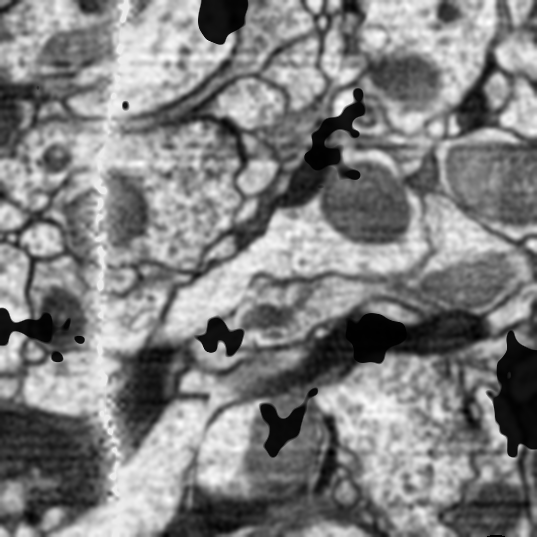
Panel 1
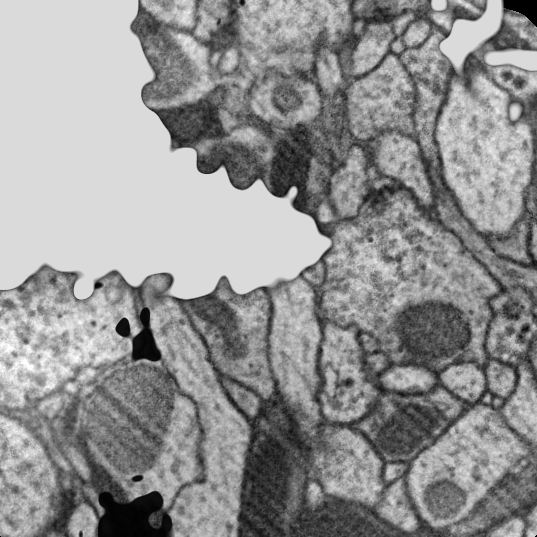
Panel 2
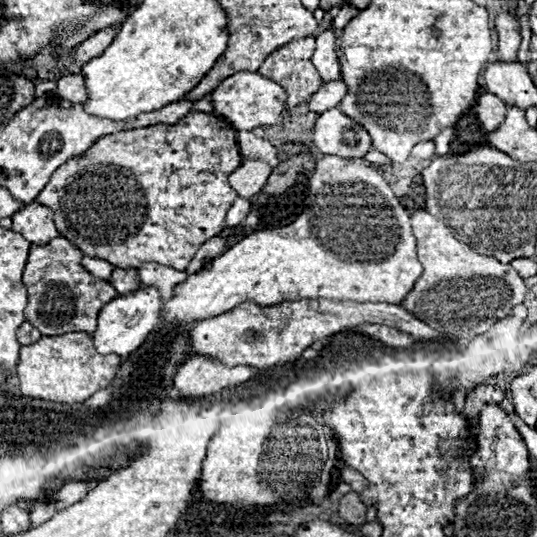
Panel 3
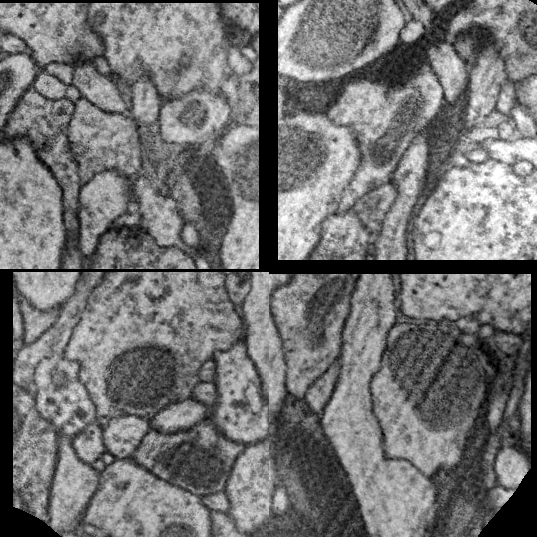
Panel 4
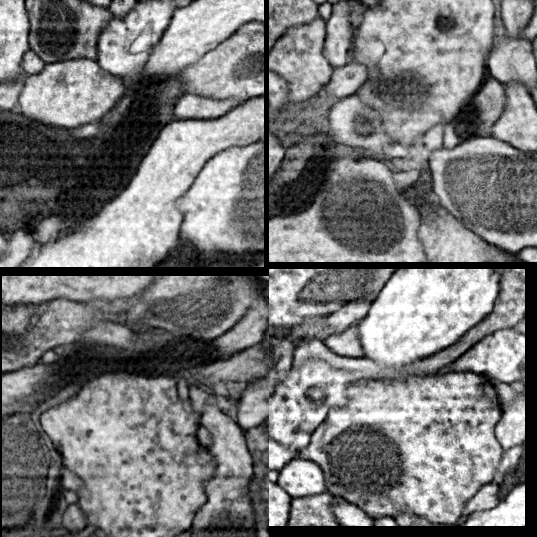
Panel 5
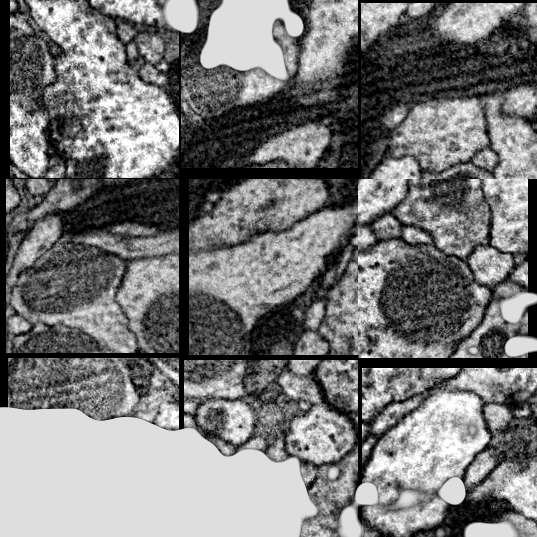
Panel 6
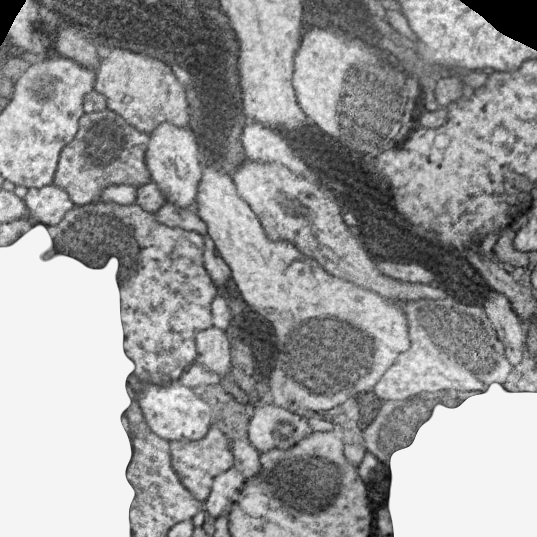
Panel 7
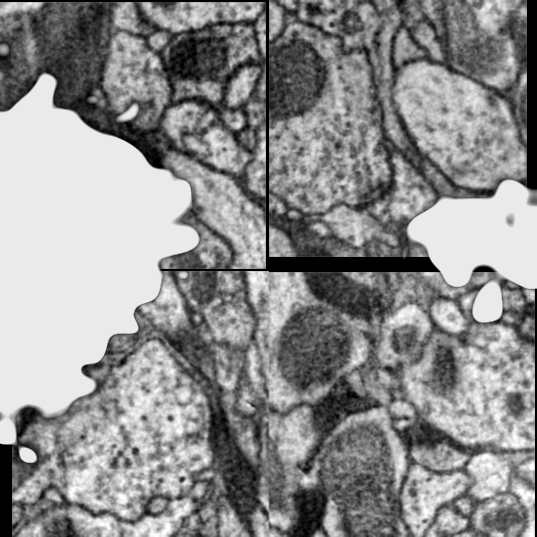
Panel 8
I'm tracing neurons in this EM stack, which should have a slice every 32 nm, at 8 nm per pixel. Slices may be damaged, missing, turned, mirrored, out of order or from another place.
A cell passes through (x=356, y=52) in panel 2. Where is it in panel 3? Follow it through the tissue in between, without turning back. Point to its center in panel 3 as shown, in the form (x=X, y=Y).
(x=326, y=59)

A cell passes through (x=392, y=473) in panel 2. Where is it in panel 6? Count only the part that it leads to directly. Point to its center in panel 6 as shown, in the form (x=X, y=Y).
(x=486, y=158)

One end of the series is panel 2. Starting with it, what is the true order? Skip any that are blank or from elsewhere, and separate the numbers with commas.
2, 4, 8, 5, 1, 7, 3, 6

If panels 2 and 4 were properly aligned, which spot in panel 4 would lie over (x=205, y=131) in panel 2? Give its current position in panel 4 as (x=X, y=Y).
(x=299, y=110)

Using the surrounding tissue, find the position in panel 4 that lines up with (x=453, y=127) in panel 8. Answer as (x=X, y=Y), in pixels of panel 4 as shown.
(x=24, y=233)

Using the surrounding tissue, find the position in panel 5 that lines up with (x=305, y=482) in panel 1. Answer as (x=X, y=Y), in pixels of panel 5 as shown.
(x=34, y=507)

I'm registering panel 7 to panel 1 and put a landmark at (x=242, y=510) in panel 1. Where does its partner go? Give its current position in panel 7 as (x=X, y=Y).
(x=364, y=25)

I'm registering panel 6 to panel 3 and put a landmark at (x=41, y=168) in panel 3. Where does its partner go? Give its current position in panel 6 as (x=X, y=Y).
(x=496, y=320)

